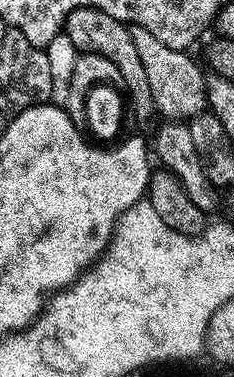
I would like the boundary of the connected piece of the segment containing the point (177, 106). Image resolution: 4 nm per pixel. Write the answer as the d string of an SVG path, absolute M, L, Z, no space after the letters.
M139 25L129 26L132 42L136 45L140 62L150 75L151 87L154 91L154 98L164 110L166 108L167 118L175 122L182 123L187 119L193 119L207 112L208 98L206 79L207 74L202 73L202 69L189 56L189 52L173 50L166 47L156 35L144 31L144 27Z

